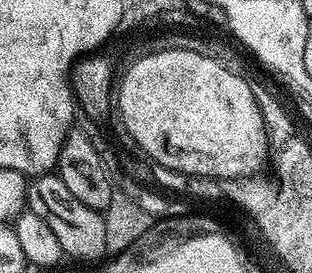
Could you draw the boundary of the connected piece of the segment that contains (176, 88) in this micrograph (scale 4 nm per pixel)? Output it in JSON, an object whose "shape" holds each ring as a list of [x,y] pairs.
{"shape":[[[173,46],[174,48],[166,48],[163,52],[151,50],[148,53],[149,62],[140,62],[134,60],[131,68],[121,73],[120,83],[118,86],[118,103],[117,111],[120,113],[120,124],[126,129],[125,135],[139,136],[142,144],[150,147],[150,152],[154,152],[154,157],[158,164],[170,167],[174,171],[183,172],[188,177],[210,177],[212,179],[232,179],[241,176],[259,175],[267,167],[269,142],[266,140],[264,118],[261,117],[260,106],[257,104],[257,95],[255,90],[250,89],[251,81],[242,79],[234,74],[230,74],[220,62],[213,61],[200,52],[193,52],[192,49],[185,46]]]}

